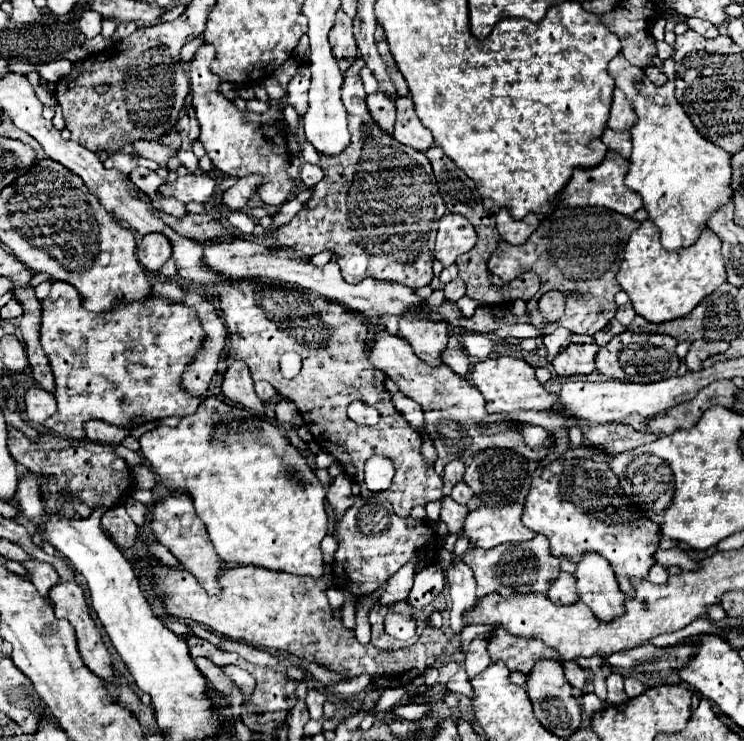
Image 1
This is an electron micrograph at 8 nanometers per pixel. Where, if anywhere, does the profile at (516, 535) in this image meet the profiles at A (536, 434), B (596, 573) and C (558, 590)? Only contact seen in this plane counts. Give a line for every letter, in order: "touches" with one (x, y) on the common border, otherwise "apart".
A: apart
B: apart
C: apart

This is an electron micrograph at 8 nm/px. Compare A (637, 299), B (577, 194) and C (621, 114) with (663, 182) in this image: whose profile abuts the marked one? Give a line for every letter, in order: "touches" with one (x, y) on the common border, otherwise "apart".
A: touches (678, 248)
B: touches (628, 186)
C: touches (631, 104)

